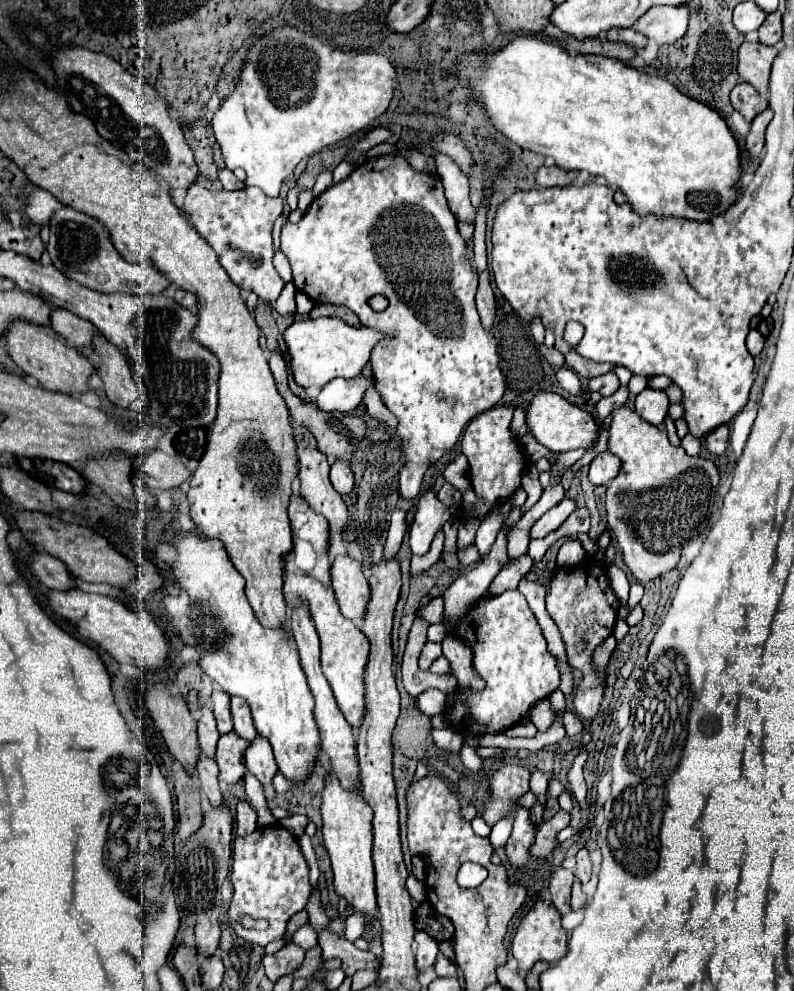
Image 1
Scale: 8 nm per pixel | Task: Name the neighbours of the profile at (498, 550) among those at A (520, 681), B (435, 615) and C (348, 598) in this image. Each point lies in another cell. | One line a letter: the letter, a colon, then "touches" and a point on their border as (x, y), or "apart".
A: touches (467, 610)
B: touches (443, 608)
C: apart

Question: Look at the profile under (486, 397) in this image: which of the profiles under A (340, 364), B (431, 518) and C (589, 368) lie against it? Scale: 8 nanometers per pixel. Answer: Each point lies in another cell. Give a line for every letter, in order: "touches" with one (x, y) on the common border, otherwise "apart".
A: touches (379, 342)
B: touches (419, 493)
C: apart

